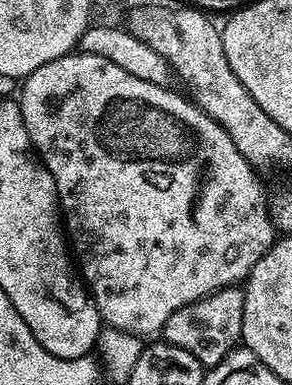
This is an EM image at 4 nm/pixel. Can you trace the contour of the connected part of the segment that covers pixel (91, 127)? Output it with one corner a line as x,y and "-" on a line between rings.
71,52
60,56
60,60
52,60
41,68
36,68
36,72
21,79
20,93
16,98
24,128
28,128
30,144
34,147
35,154
46,165
46,170
52,172
52,180
56,180
64,230
68,235
80,277
86,283
90,297
94,299
99,316
109,329
123,330
139,336
157,335
168,316
172,316
172,312
184,308
186,304
206,298
225,286
245,283
254,265
270,251
276,241
276,227
270,219
268,193
266,194
261,180
258,179
259,171
250,165
240,148
232,144
232,136
228,136
228,132
224,132
224,128
220,128
216,120
209,118
189,97
181,98
176,91
177,89
169,86
148,84
148,80
131,76
130,73
124,72
124,68
120,68
120,64
104,60
104,56

